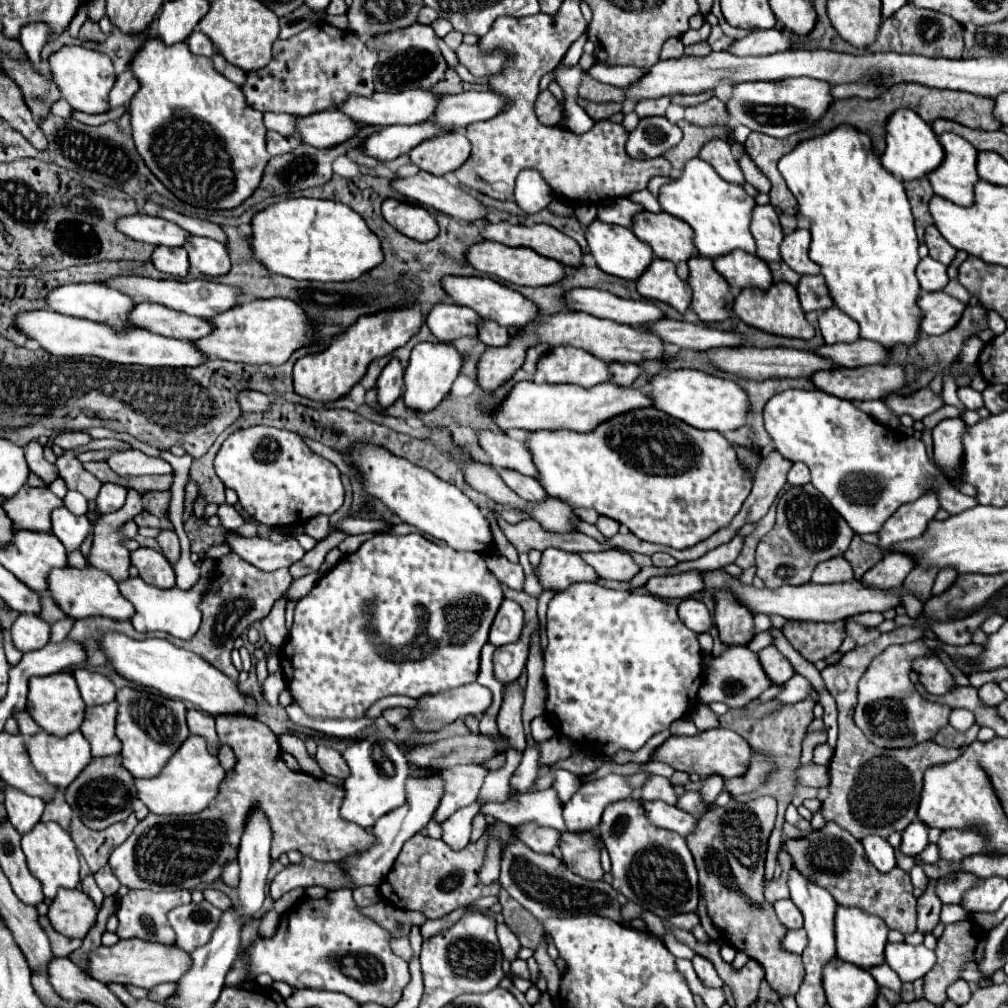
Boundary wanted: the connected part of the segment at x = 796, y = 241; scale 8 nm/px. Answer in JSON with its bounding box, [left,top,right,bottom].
[781,228,821,274]

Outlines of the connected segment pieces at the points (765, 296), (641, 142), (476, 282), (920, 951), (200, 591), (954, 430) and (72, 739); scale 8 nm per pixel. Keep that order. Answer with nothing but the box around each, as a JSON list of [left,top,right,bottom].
[[733,282,815,340],[627,116,681,158],[441,276,537,328],[885,942,937,982],[119,578,211,640],[931,418,965,476],[25,730,91,790]]

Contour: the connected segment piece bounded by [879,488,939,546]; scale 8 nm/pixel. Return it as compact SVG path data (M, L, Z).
M929 488L923 496L919 496L915 502L903 504L881 528L879 532L879 546L891 546L891 542L899 540L913 540L923 534L927 528L927 522L937 514L939 510L939 498L937 490Z

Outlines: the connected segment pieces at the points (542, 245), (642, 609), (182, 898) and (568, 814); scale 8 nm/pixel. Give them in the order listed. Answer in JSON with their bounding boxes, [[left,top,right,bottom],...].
[[483,222,583,268],[547,582,701,756],[117,890,191,944],[563,776,631,832]]

